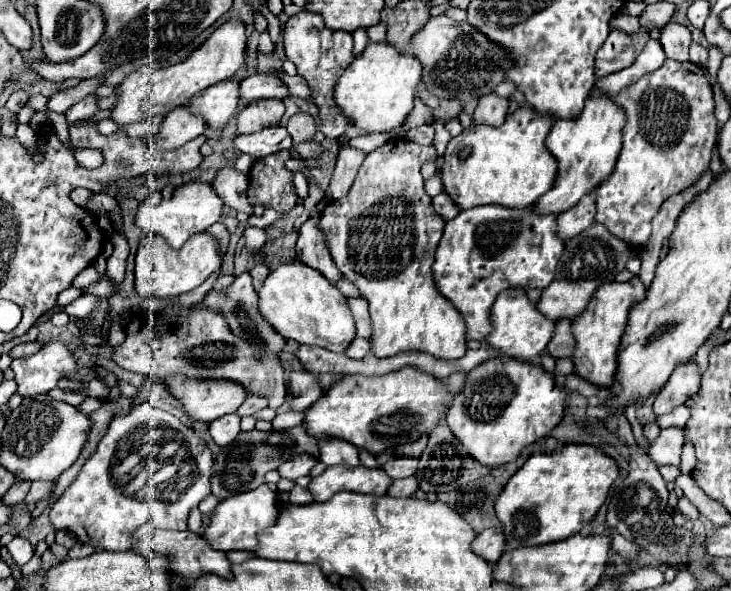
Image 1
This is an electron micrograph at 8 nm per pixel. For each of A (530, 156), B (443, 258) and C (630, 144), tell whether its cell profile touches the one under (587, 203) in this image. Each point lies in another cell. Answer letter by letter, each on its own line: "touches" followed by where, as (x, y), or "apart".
A: apart
B: touches (556, 229)
C: touches (595, 206)

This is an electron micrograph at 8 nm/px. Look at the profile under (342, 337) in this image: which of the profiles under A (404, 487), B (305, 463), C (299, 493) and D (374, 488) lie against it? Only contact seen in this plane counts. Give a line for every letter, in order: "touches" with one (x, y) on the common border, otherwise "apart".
A: apart
B: apart
C: apart
D: apart

